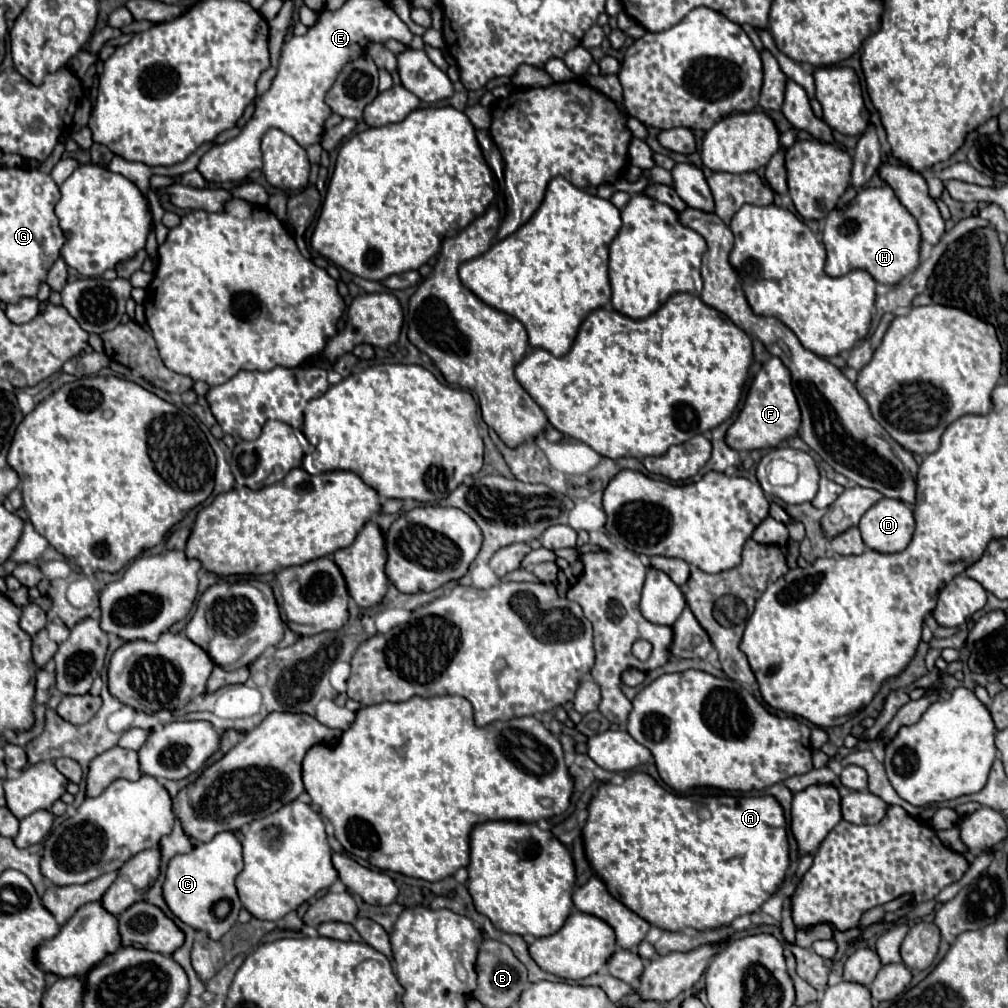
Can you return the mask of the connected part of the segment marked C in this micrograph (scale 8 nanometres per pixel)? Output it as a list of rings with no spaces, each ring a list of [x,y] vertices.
[[[221,832],[213,840],[195,844],[189,854],[171,858],[165,874],[163,896],[175,916],[195,930],[205,930],[213,940],[219,940],[235,922],[241,910],[241,900],[235,888],[235,876],[243,870],[241,842],[235,832]]]

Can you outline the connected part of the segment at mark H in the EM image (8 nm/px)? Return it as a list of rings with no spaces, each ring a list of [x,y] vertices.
[[[889,186],[863,188],[849,206],[829,212],[823,230],[823,246],[827,250],[825,272],[829,276],[843,276],[861,268],[879,284],[893,286],[919,266],[921,232],[915,216],[907,212]]]

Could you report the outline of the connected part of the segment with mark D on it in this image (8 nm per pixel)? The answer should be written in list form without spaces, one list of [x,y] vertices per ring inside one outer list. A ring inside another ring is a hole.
[[[881,498],[859,520],[863,542],[879,552],[901,552],[911,542],[915,520],[909,504]]]

